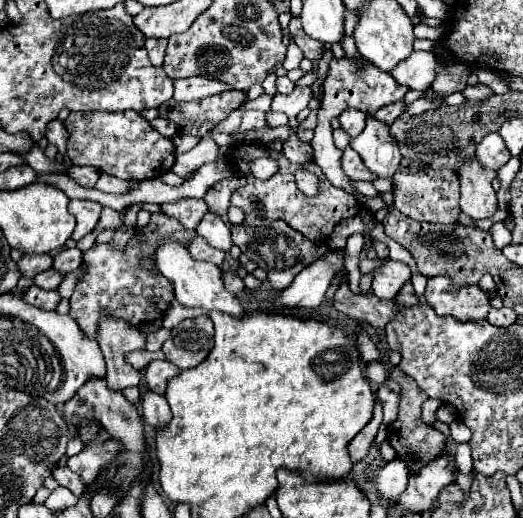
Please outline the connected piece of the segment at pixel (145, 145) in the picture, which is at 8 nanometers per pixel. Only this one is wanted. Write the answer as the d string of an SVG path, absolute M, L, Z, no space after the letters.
M138 111L122 113L70 113L64 121L68 131L68 159L72 165L90 165L120 179L154 179L174 165L174 145L170 139L152 129Z

